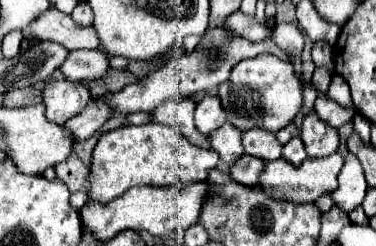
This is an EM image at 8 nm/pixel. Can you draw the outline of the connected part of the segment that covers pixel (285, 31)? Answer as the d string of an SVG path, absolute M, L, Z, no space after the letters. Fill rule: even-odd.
M281 23L273 29L273 41L291 57L299 57L303 51L303 35L291 23Z

